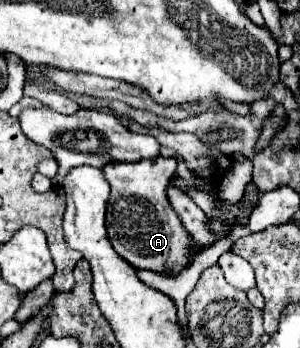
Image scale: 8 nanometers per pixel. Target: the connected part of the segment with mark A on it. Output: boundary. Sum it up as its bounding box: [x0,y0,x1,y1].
[103,156,193,272]

